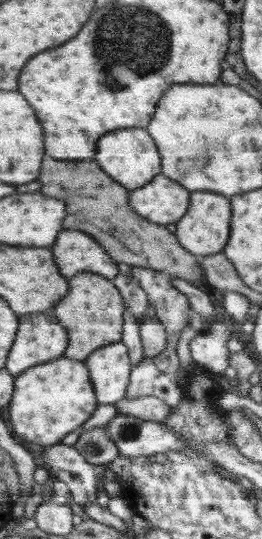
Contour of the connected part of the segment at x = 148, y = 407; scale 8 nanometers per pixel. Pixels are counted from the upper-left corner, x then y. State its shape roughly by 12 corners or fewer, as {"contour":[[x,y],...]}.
{"contour":[[155,396],[123,398],[119,414],[160,423],[173,411]]}

